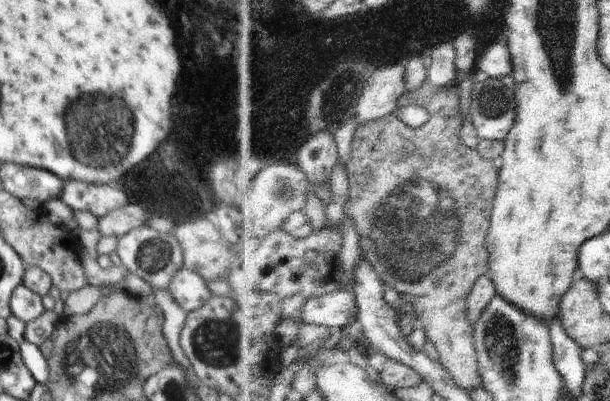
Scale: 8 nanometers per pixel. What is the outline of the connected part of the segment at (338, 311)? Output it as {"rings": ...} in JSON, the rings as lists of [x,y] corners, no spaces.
{"rings":[[[336,290],[323,296],[307,300],[301,309],[301,317],[306,324],[326,326],[333,331],[342,329],[358,320],[360,313],[357,292]]]}

